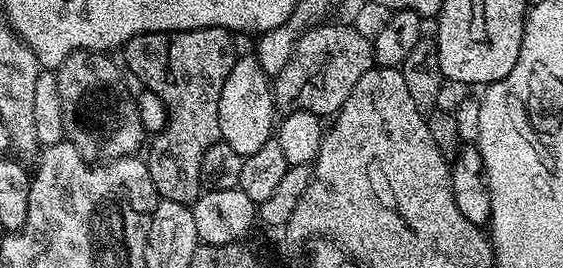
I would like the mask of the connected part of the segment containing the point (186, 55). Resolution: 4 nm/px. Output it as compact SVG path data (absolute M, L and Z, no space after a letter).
M213 26L175 30L169 34L141 34L126 42L125 69L130 69L170 113L166 127L150 146L150 158L145 159L159 199L190 204L203 189L200 160L204 160L204 152L221 139L217 102L236 59L230 38L233 38L231 31Z

